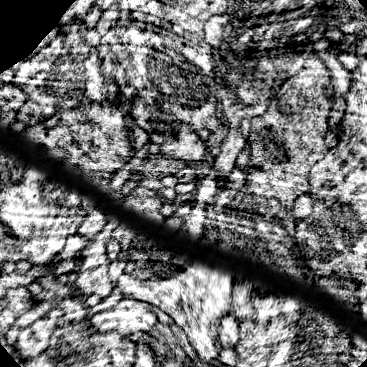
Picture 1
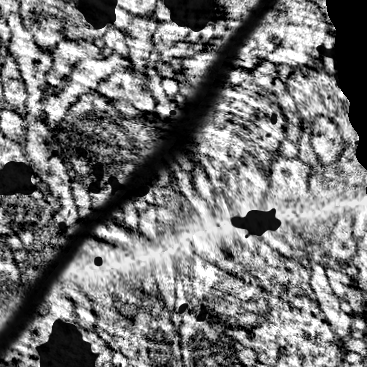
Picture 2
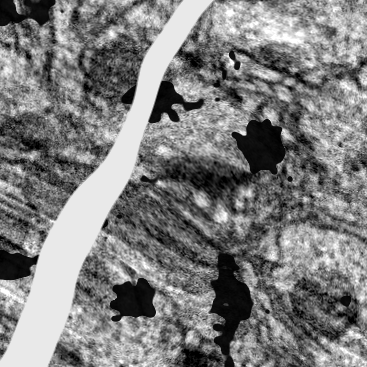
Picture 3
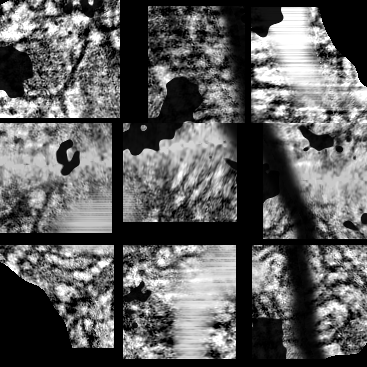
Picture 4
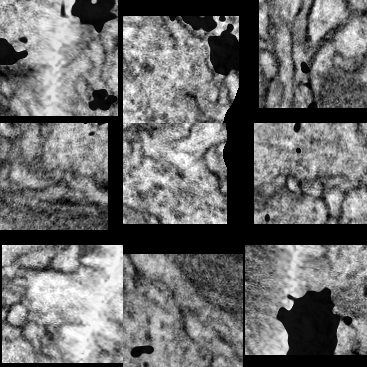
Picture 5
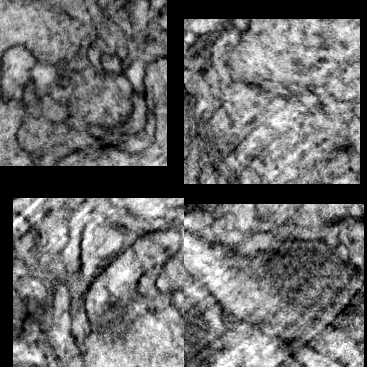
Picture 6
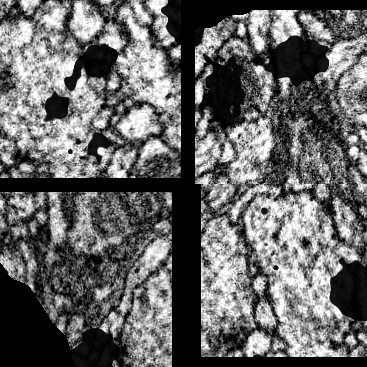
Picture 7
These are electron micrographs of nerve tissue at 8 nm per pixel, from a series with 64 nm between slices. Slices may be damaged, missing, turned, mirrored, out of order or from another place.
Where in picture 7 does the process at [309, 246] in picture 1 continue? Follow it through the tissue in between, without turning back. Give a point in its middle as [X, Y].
[255, 145]

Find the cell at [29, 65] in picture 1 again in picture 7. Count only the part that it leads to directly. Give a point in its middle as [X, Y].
[310, 282]

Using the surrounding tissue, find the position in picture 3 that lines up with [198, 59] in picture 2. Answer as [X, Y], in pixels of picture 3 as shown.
[240, 4]

